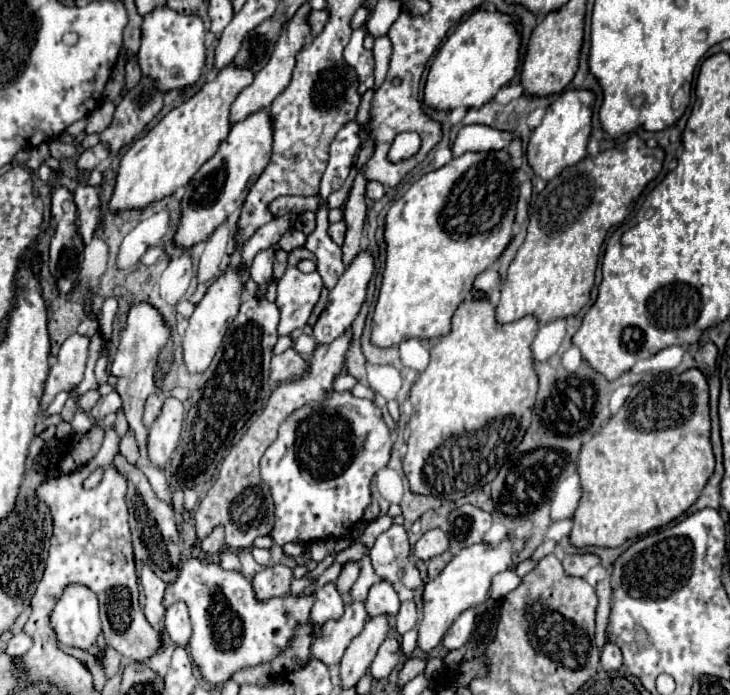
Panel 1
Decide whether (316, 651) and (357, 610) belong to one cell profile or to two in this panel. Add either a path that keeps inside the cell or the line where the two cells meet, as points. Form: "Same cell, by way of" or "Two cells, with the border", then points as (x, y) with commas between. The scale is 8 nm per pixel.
Same cell, by way of (336, 633), (357, 623)

